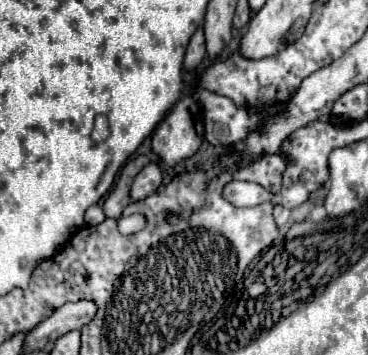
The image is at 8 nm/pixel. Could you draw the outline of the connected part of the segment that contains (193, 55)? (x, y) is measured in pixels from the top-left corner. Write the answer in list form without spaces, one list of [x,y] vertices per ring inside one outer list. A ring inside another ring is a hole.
[[[203,25],[195,31],[195,35],[191,37],[189,45],[187,45],[187,53],[185,53],[185,69],[195,69],[203,59],[205,59],[207,51],[205,51],[205,41],[203,41]]]

